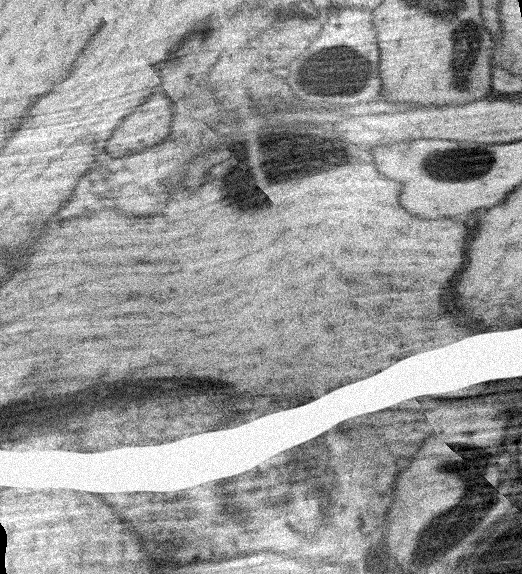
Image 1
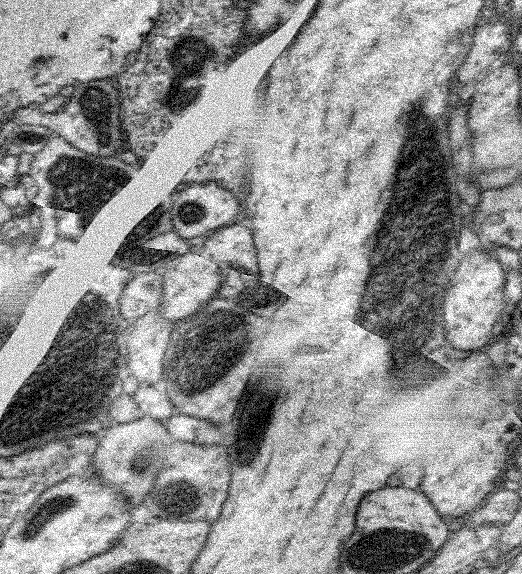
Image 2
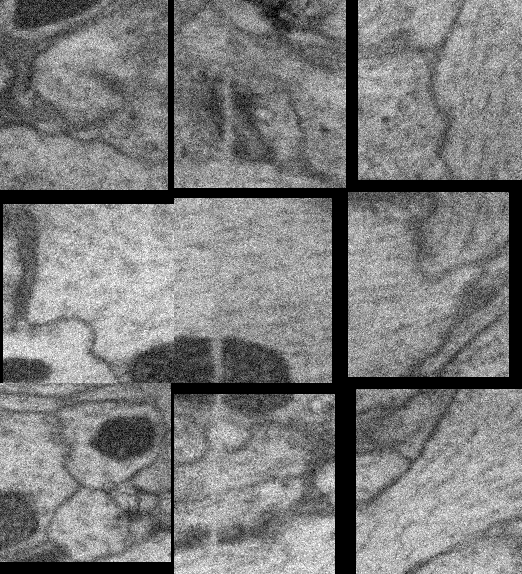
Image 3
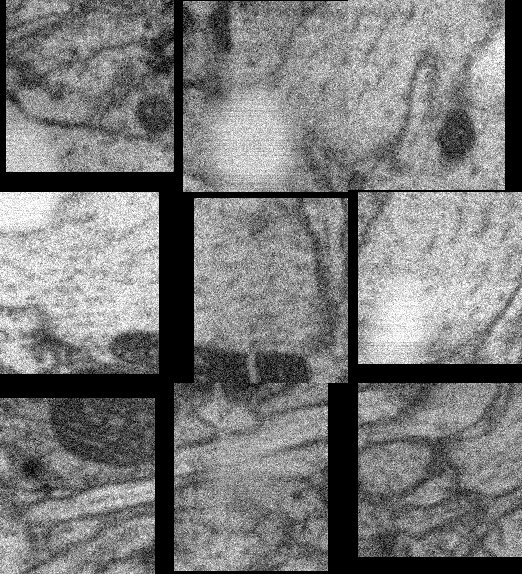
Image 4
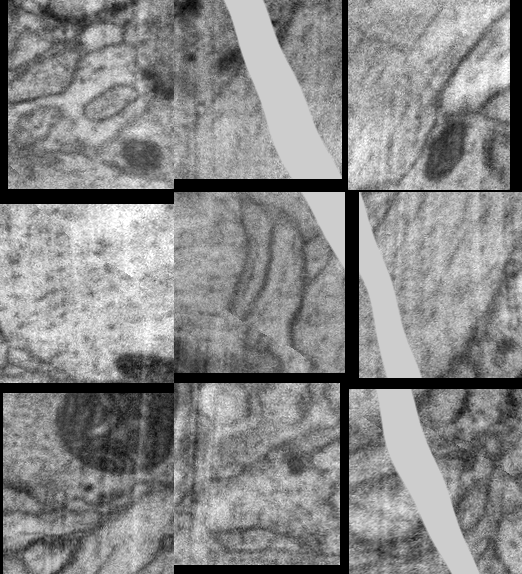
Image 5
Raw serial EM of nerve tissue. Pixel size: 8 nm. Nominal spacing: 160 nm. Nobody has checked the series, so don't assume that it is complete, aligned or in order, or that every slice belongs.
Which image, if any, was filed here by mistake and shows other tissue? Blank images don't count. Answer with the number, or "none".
2

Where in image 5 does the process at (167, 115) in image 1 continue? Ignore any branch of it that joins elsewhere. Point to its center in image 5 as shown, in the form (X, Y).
(391, 508)

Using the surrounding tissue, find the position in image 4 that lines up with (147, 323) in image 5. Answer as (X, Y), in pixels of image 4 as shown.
(139, 301)

